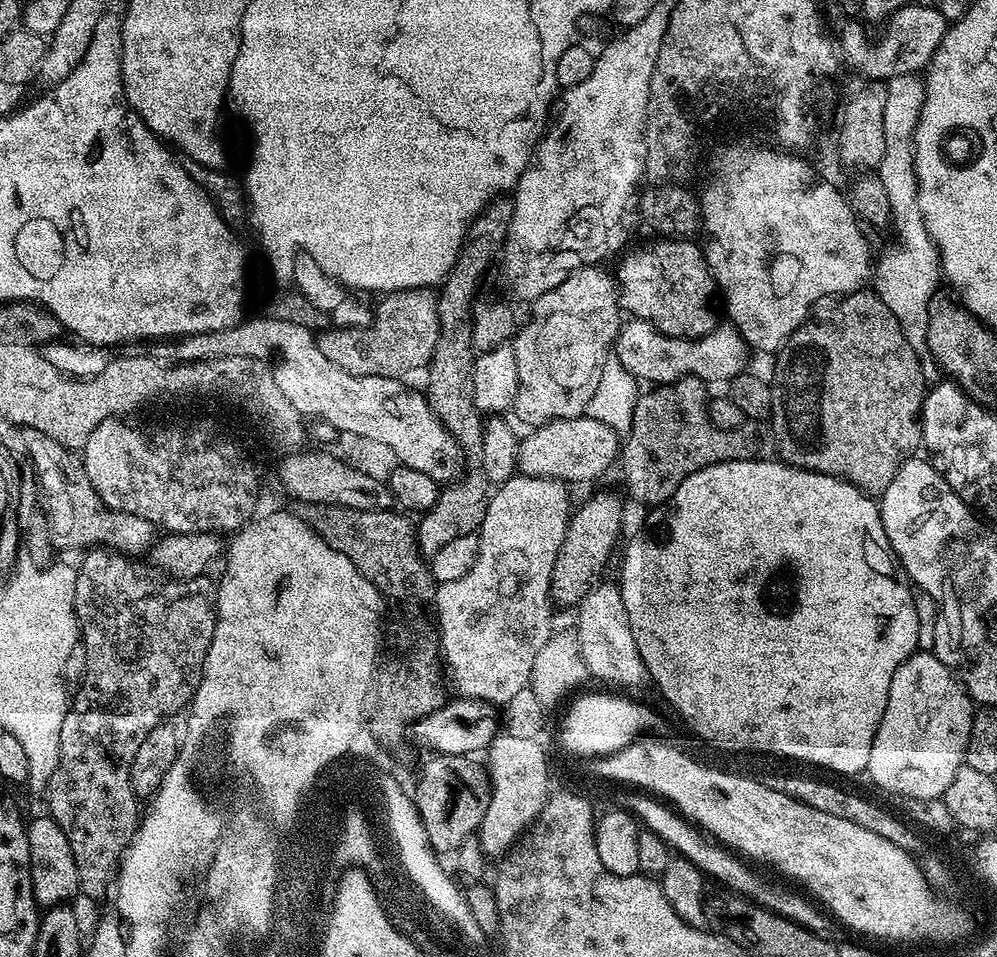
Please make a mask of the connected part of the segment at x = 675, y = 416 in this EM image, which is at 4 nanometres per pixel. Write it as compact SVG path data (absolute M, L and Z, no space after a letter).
M683 376L672 384L655 385L636 401L632 429L618 460L624 463L624 484L638 503L663 506L690 474L711 464L754 460L761 455L760 436L752 426L727 432L710 422L708 388L697 376Z

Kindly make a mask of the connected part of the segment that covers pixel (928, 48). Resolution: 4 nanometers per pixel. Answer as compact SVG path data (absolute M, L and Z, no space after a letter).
M917 2L905 3L903 8L892 13L884 33L871 44L868 32L860 22L844 22L838 36L838 56L856 72L868 76L872 82L887 82L893 78L912 78L915 72L923 73L932 63L934 54L947 34L950 22L940 12L939 7L927 8Z

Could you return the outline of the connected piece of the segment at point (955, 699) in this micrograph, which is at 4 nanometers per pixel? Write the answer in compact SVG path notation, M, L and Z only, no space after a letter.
M933 651L914 652L894 670L886 710L870 746L866 776L897 798L943 797L964 763L973 711L974 701L953 671Z

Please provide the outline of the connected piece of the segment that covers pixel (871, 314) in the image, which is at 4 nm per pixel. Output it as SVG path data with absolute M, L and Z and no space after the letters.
M872 290L849 292L839 298L825 298L816 305L814 311L805 320L804 325L788 339L788 343L778 353L780 361L776 364L776 380L774 379L774 395L772 397L772 424L771 439L776 441L776 452L779 459L785 464L791 464L793 468L801 468L807 472L817 472L833 476L835 480L844 480L852 484L862 492L869 494L883 494L886 486L894 482L898 470L903 468L906 461L917 455L922 444L920 434L920 410L924 406L926 395L926 381L924 371L920 365L918 354L910 350L910 342L900 333L898 318L886 310L886 302L882 302Z

